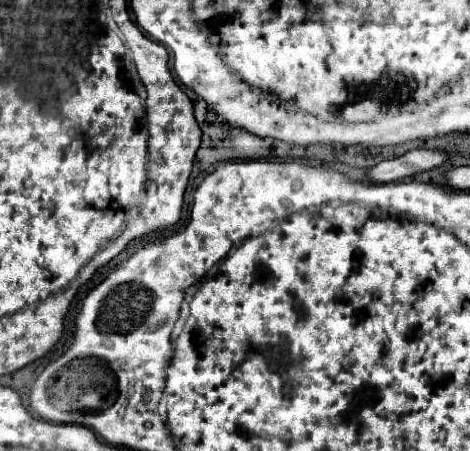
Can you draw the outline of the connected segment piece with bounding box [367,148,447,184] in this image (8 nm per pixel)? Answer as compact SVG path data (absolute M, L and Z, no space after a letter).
M417 148L417 150L411 150L411 152L403 154L403 156L399 156L399 158L379 162L377 166L367 170L367 176L375 184L397 182L397 180L403 180L407 176L437 168L437 166L441 166L445 162L447 162L447 154L443 154L439 150Z

